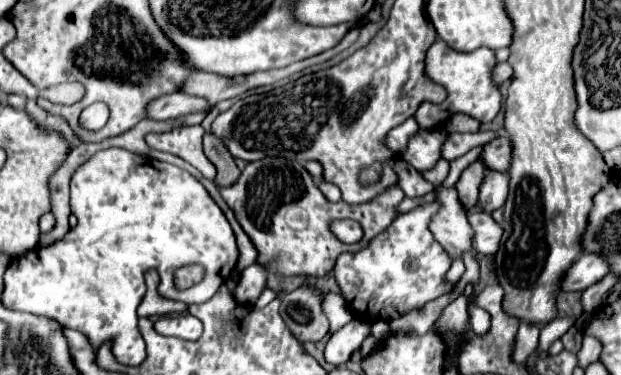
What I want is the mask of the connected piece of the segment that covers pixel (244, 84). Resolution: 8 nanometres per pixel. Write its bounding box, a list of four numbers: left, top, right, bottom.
[180,33,354,107]

